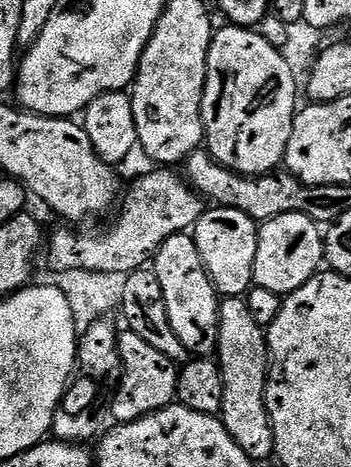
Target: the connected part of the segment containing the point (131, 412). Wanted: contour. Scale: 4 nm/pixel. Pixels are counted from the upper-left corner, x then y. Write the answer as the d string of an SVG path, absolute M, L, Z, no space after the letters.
M128 330L117 337L117 349L121 355L121 383L111 397L114 421L117 424L130 424L144 416L155 414L168 408L177 398L178 365L167 358L167 354L159 354L148 342L143 342L139 334Z

